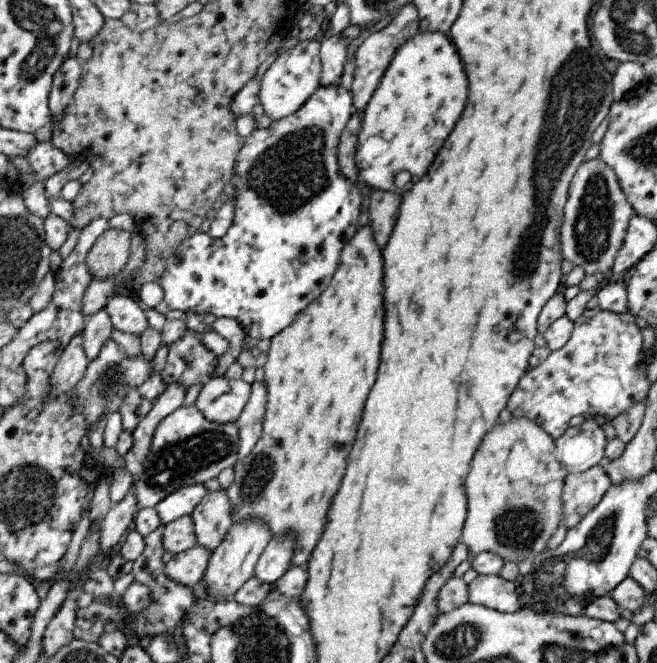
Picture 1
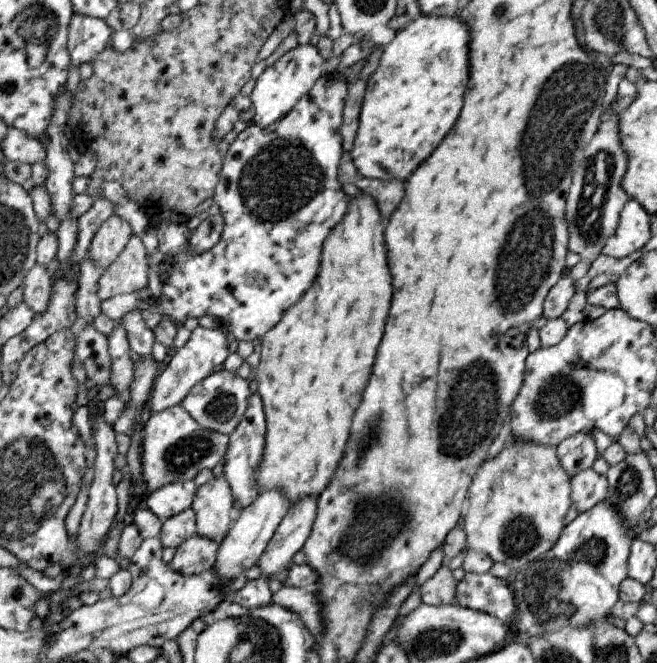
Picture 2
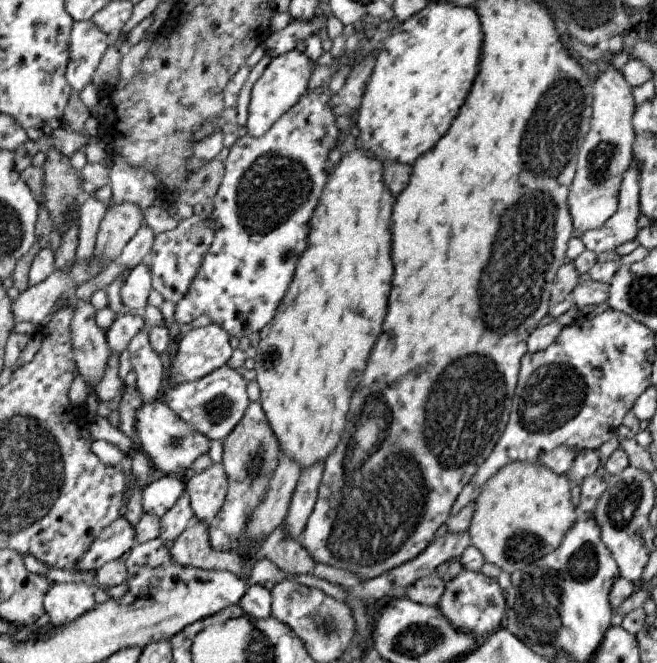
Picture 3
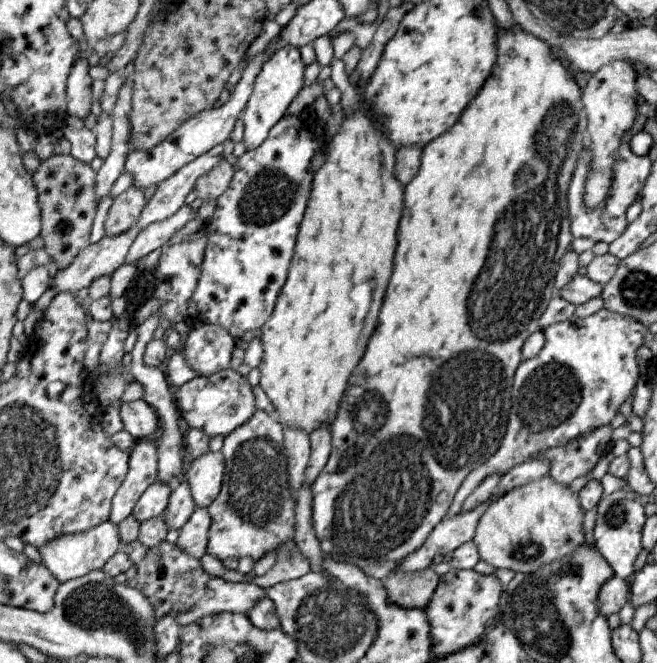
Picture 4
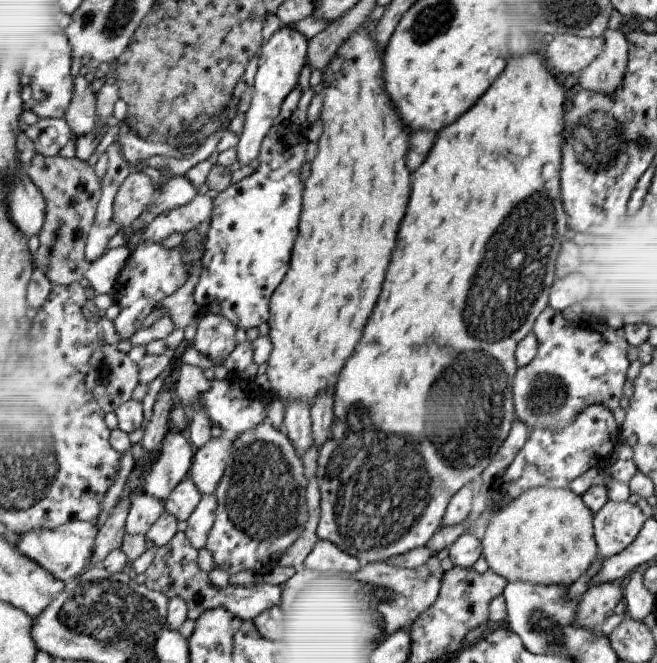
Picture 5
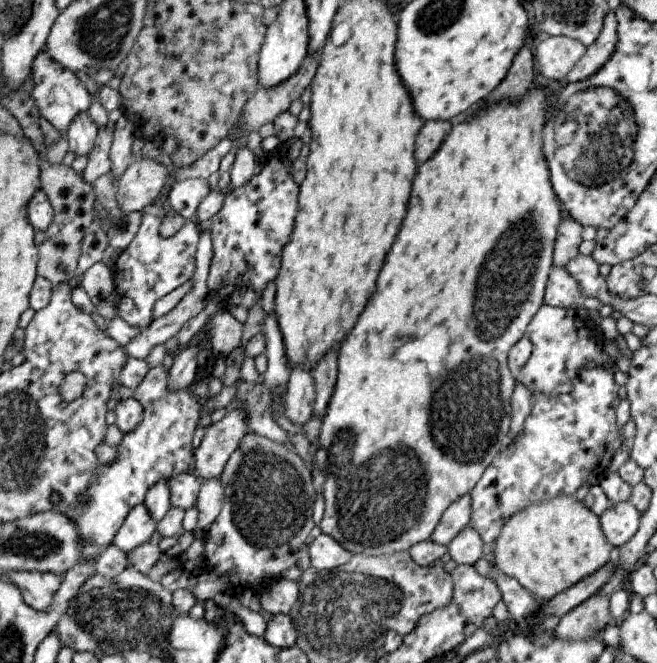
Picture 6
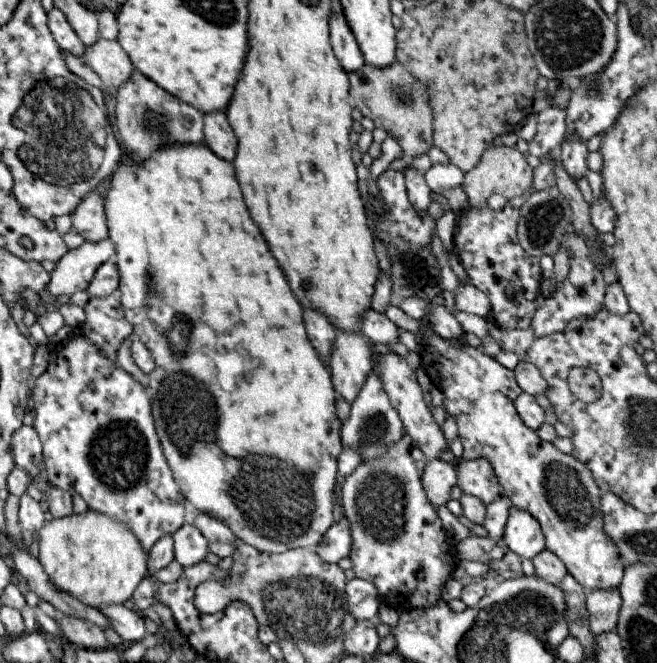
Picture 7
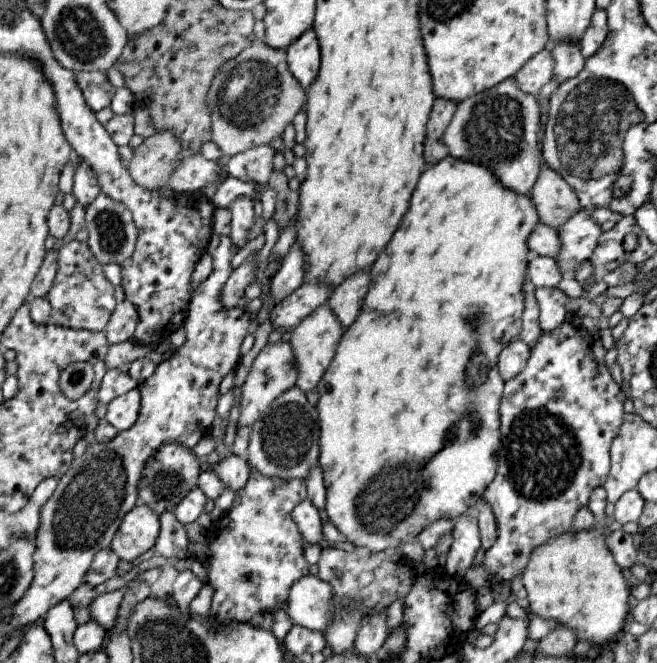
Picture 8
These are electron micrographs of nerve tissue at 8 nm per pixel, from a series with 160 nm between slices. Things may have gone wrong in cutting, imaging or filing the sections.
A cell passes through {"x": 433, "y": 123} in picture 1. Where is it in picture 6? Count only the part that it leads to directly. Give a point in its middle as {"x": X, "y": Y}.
{"x": 458, "y": 41}

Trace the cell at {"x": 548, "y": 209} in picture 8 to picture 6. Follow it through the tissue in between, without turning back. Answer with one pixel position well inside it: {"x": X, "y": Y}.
{"x": 568, "y": 241}

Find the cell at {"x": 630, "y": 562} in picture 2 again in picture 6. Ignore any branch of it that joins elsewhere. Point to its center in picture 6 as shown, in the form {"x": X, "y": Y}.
{"x": 620, "y": 522}

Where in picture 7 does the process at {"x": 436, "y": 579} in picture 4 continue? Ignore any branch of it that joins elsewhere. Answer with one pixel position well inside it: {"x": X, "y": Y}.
{"x": 297, "y": 595}

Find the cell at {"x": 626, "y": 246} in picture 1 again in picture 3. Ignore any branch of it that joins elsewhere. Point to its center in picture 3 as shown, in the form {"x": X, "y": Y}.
{"x": 623, "y": 227}

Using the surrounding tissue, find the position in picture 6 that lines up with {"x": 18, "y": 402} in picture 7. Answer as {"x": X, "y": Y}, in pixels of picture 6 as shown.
{"x": 638, "y": 402}

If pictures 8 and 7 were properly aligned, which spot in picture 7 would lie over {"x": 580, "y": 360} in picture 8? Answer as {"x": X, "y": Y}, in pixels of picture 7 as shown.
{"x": 76, "y": 360}

